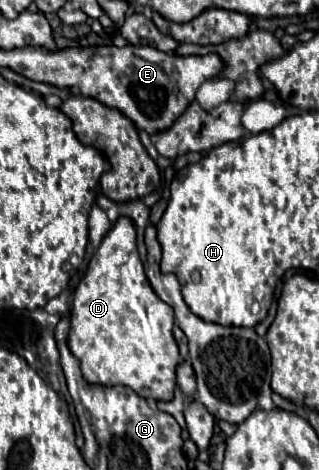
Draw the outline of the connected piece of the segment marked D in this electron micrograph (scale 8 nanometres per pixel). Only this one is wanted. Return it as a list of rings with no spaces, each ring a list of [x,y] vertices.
[[[129,218],[113,224],[75,288],[67,344],[89,384],[123,384],[143,398],[173,400],[175,366],[181,362],[173,338],[173,308],[159,300],[145,276]]]

